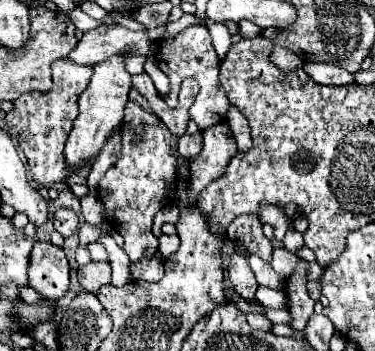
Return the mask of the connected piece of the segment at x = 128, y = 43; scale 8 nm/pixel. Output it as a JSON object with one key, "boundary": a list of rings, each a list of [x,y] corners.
{"boundary":[[[100,24],[98,28],[84,32],[76,48],[66,56],[66,60],[82,66],[92,66],[96,62],[110,58],[112,54],[130,52],[150,56],[150,36],[146,34],[146,30],[136,32],[122,26]]]}

